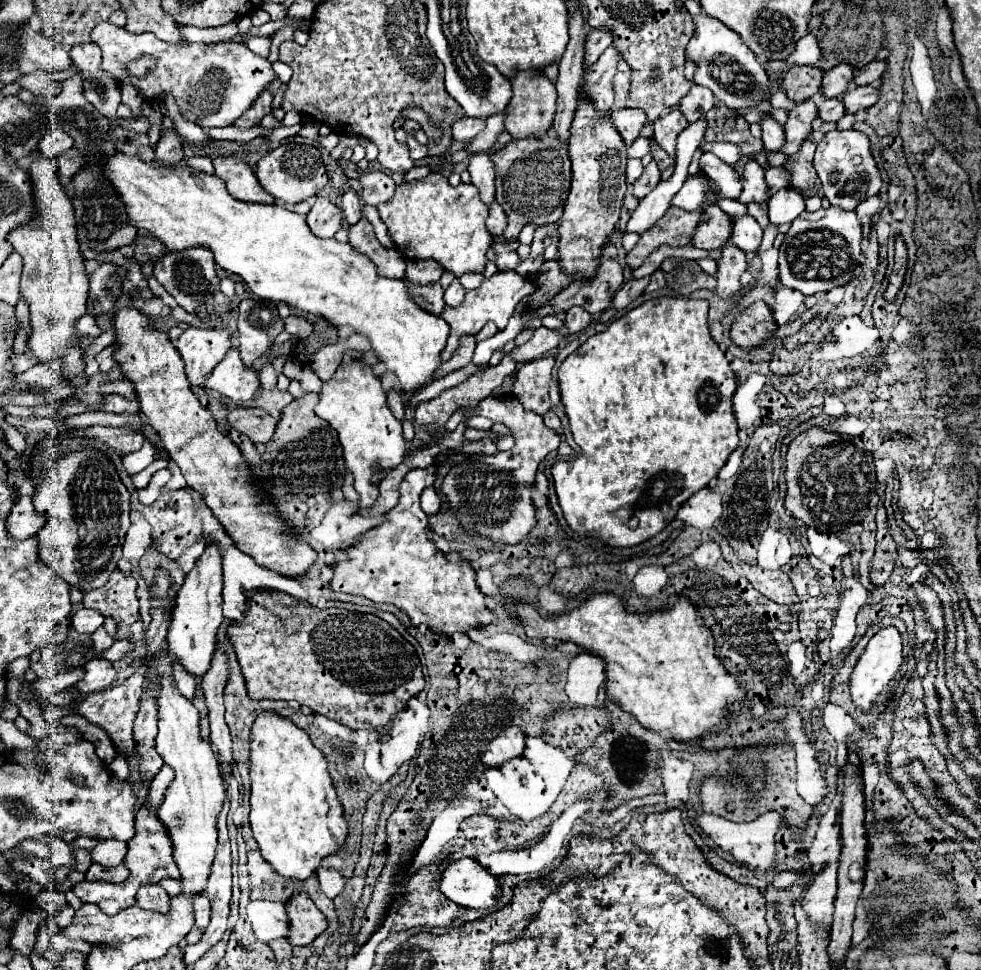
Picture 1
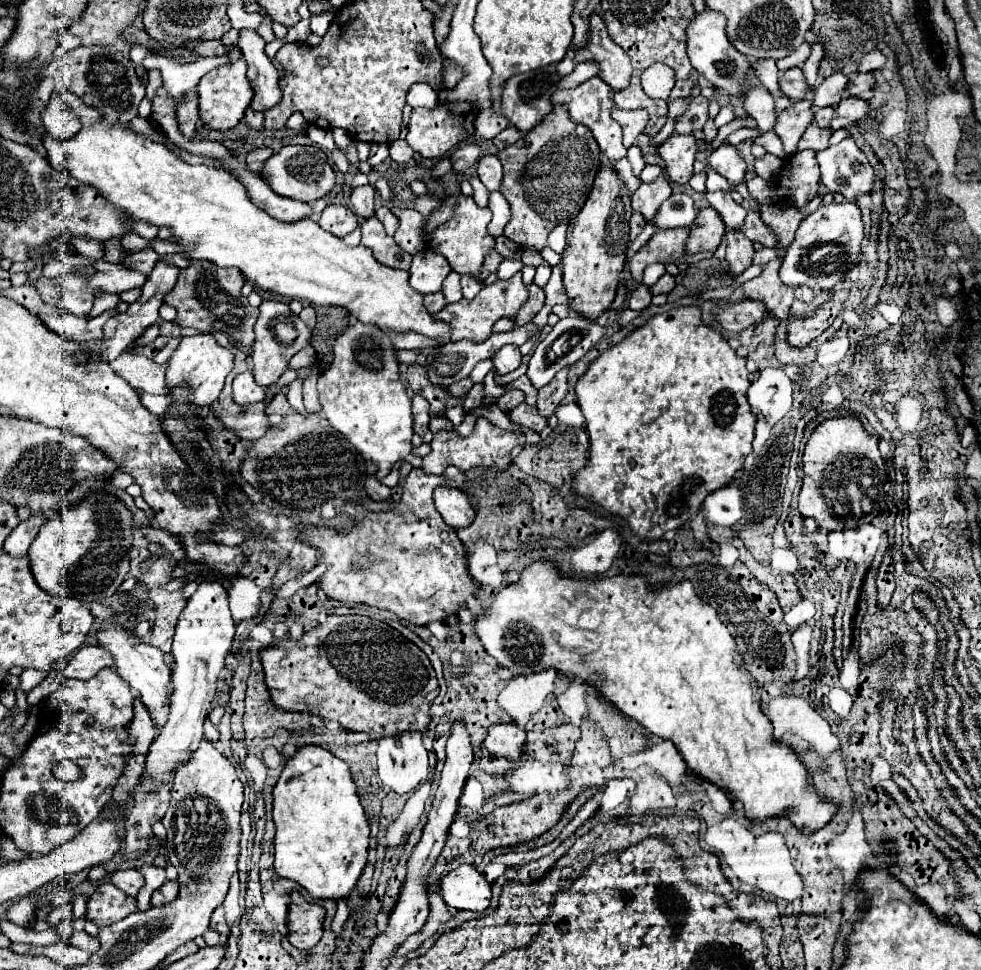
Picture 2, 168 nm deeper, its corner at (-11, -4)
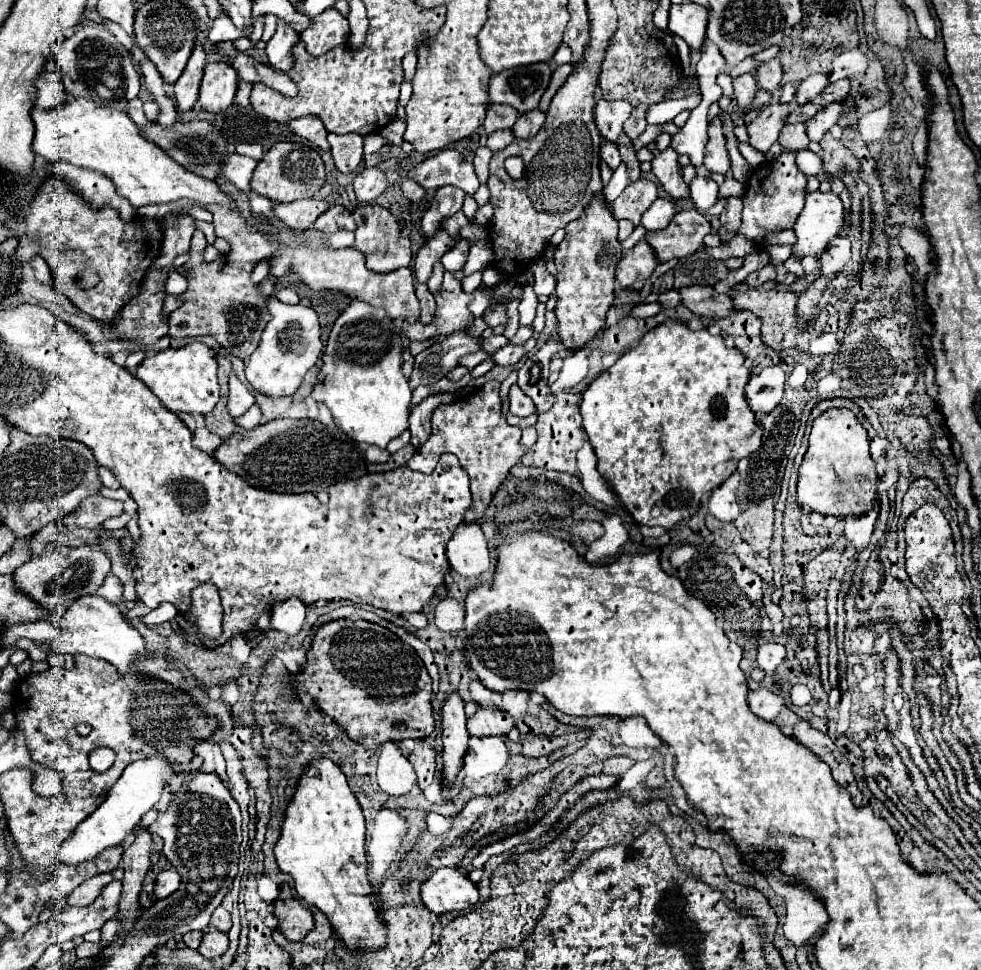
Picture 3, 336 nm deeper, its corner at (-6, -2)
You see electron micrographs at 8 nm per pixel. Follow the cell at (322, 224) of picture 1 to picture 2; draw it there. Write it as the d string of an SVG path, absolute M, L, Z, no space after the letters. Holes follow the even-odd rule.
M329 205L319 217L319 225L335 237L345 237L357 227L357 215L343 205Z

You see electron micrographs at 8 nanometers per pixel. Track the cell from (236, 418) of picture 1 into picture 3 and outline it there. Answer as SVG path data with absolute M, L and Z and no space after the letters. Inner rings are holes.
M228 381L220 383L220 401L216 403L214 411L210 411L204 419L206 419L206 427L208 431L216 433L220 439L228 439L232 433L236 433L240 427L234 423L234 417L230 417L228 409L226 409L226 401L228 401Z

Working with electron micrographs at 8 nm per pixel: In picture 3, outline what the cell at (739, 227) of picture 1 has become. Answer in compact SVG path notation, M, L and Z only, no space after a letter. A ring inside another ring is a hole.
M696 175L690 181L690 199L694 201L698 211L706 211L710 209L716 201L718 201L718 185L714 179L710 177L700 177Z

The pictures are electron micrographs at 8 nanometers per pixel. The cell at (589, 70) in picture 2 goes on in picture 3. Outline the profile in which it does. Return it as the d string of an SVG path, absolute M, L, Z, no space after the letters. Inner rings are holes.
M570 63L558 67L558 69L552 73L552 81L550 81L550 87L546 89L546 93L548 93L548 95L554 95L554 93L562 87L562 83L568 79L570 73L572 73L572 65L570 65Z

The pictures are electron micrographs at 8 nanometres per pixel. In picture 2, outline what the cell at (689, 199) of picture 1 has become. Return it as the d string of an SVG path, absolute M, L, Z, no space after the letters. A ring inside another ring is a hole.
M671 195L657 211L655 215L655 227L659 229L673 229L673 227L689 227L695 217L699 215L699 209L695 207L695 201L685 195Z

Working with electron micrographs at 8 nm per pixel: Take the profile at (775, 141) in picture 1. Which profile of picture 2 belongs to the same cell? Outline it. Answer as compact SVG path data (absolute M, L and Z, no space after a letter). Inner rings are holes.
M751 87L745 91L745 111L755 117L757 125L761 125L761 131L769 131L775 125L775 103L773 97L765 87Z

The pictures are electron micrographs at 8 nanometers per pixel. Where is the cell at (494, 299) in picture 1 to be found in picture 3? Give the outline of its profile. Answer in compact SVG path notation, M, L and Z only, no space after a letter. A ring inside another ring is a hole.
M448 271L444 273L442 285L438 289L438 293L434 295L436 303L438 303L438 311L434 315L434 323L430 325L422 325L418 323L404 323L402 331L410 337L410 339L430 339L430 337L446 337L452 335L454 331L464 331L468 325L472 325L474 317L468 309L468 301L474 295L468 295L462 291L461 281L456 279L454 275L450 275Z

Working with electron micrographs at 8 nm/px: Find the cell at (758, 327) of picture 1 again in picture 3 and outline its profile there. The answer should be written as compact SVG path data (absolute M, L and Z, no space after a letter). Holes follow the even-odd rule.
M688 285L678 289L682 303L700 317L724 317L728 315L732 307L732 299L728 295L716 293L712 287L704 285Z

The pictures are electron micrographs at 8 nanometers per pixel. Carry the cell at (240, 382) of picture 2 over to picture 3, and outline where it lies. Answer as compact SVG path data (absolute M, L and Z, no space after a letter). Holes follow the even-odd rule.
M230 375L228 385L230 385L228 411L230 411L232 417L240 417L254 405L254 395L248 391L248 387L236 375Z

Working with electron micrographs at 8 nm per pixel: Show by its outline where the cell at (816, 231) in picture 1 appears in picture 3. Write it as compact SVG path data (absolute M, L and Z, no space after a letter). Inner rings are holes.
M814 191L806 195L806 205L794 225L796 231L796 245L792 247L792 251L800 257L820 257L826 251L826 245L830 239L840 235L840 227L844 223L844 211L842 211L842 201L838 199L838 195L834 193L822 193L822 191Z

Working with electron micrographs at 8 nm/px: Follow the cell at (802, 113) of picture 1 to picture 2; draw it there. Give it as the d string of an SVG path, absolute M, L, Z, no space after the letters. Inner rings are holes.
M803 99L803 101L795 101L789 109L779 113L777 123L775 123L775 133L783 141L785 157L791 157L793 153L797 153L799 139L803 137L805 129L813 123L811 105L813 103L809 99Z

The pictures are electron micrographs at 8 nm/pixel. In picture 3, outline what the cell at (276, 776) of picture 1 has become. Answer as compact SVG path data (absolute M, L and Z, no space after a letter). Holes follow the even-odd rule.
M320 759L312 763L300 777L294 799L290 801L286 809L282 835L274 847L274 853L276 853L278 867L284 873L294 877L300 899L318 907L332 923L336 937L344 943L348 951L354 951L354 953L374 953L386 947L386 925L382 919L382 909L378 909L380 893L368 881L368 873L366 873L368 861L366 861L364 841L366 841L364 815L354 793L350 791L346 783L344 773L330 759Z

